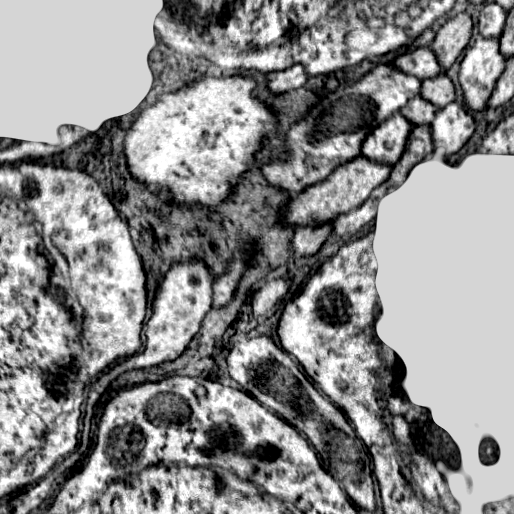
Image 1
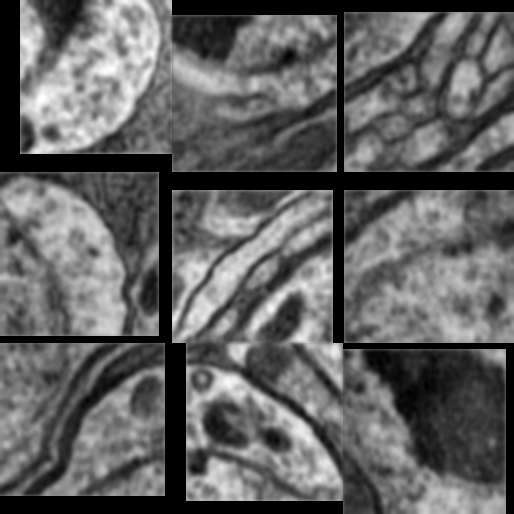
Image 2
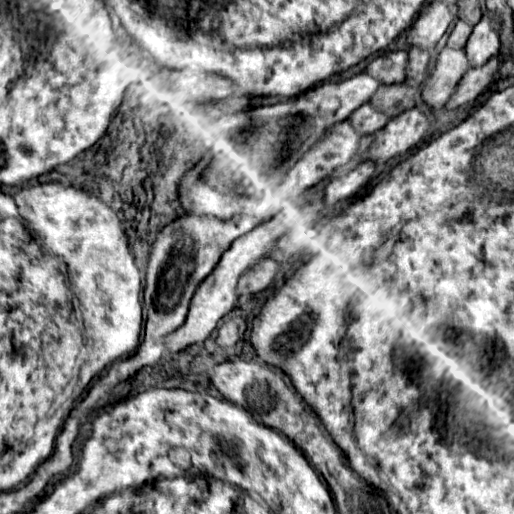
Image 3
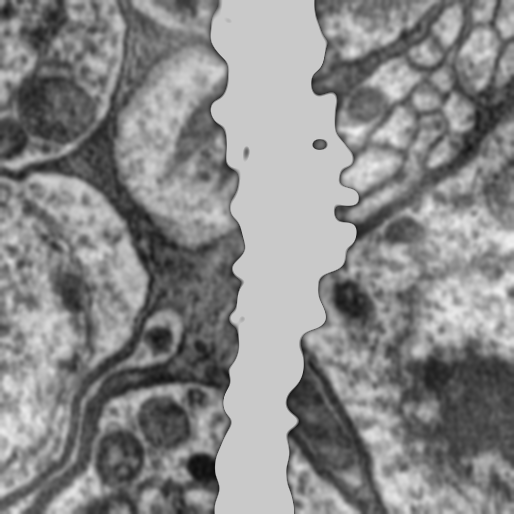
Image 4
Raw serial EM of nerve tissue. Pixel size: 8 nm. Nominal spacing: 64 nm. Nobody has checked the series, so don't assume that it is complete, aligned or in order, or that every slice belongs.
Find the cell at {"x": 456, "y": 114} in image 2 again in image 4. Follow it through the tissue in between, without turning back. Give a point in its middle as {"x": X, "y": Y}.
{"x": 479, "y": 56}

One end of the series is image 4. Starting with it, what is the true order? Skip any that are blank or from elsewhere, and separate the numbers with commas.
4, 1, 2, 3

